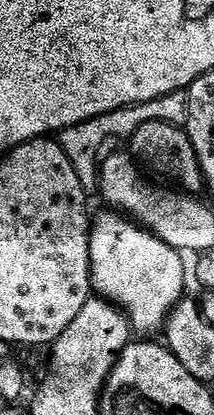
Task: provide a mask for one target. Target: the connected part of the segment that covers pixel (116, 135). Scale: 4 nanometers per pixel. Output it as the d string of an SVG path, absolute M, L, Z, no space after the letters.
M175 91L172 95L166 95L160 99L154 99L148 103L137 103L129 107L122 107L113 113L105 113L96 119L85 121L81 125L73 125L69 129L58 132L57 141L65 149L69 161L73 161L73 169L77 169L77 178L88 193L99 191L99 169L101 166L101 156L104 154L103 146L107 139L130 140L141 125L149 121L165 121L176 125L186 124L189 117L189 105L184 92Z

